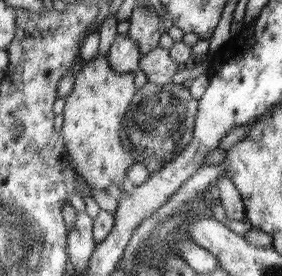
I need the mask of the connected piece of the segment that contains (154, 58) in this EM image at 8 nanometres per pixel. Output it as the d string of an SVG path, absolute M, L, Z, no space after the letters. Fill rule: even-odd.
M158 45L149 54L142 54L139 70L144 72L148 82L165 86L172 82L172 76L178 72L178 63L172 60L168 49Z

